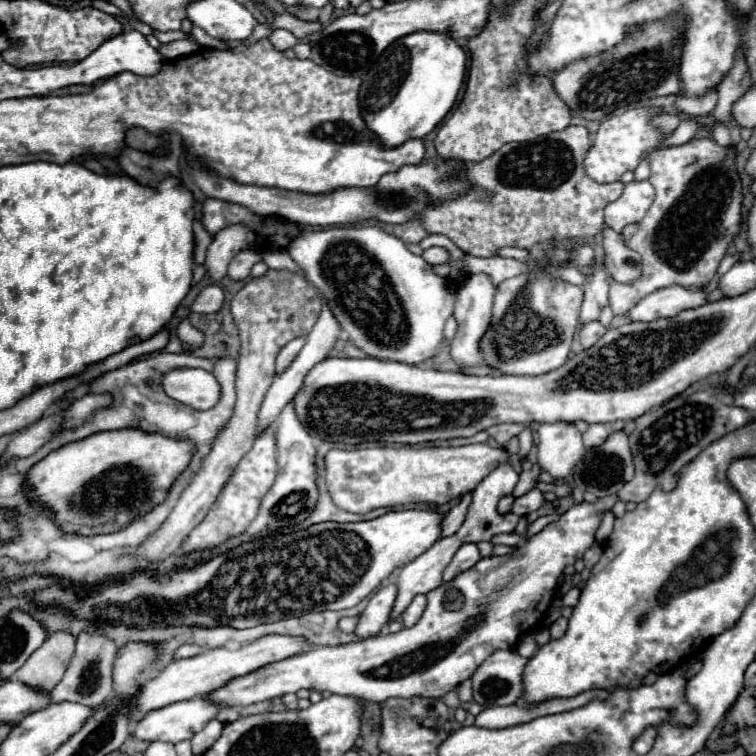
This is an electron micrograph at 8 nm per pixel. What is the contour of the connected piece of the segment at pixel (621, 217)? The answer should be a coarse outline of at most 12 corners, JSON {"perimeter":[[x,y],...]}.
{"perimeter":[[629,182],[607,204],[615,232],[641,222],[655,198],[651,182]]}

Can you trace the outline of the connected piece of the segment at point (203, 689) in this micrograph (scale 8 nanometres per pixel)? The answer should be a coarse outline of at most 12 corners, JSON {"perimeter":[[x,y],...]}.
{"perimeter":[[269,634],[237,650],[175,660],[139,694],[143,714],[303,654],[305,636]]}

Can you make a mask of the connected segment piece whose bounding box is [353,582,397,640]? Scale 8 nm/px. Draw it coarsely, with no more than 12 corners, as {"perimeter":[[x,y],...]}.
{"perimeter":[[387,582],[359,616],[359,640],[381,634],[397,596]]}

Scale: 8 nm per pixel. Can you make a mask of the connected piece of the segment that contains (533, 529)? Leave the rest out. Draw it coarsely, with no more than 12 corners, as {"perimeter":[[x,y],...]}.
{"perimeter":[[557,511],[538,518],[530,524],[526,536],[531,538],[547,524],[561,517]]}

